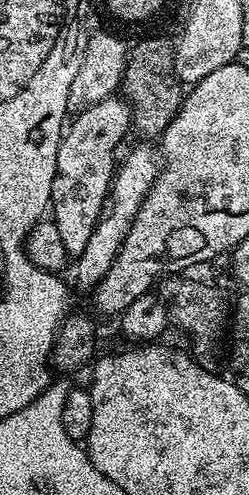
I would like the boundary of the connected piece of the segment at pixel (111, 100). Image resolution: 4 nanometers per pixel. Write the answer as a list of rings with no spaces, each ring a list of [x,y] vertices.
[[[113,95],[75,114],[63,130],[56,156],[50,217],[56,222],[58,235],[62,235],[62,243],[69,255],[86,251],[86,243],[90,243],[90,235],[94,235],[94,227],[104,212],[118,168],[116,148],[131,129],[132,109],[123,96]]]

